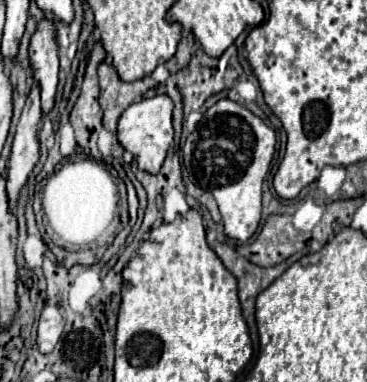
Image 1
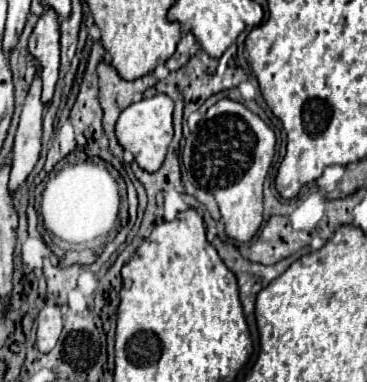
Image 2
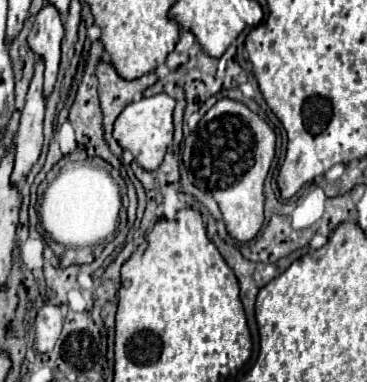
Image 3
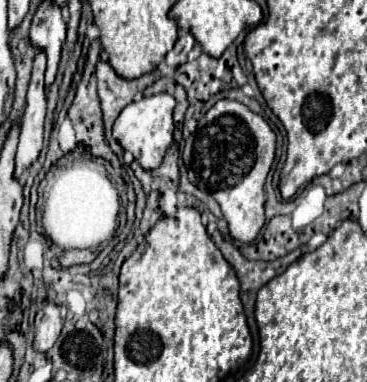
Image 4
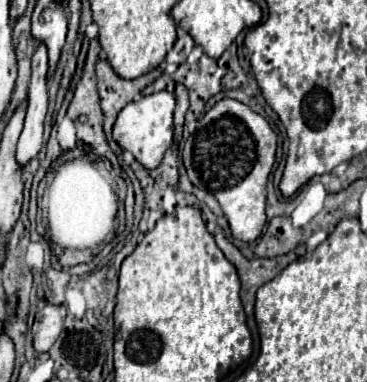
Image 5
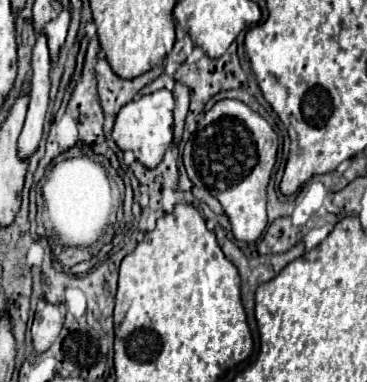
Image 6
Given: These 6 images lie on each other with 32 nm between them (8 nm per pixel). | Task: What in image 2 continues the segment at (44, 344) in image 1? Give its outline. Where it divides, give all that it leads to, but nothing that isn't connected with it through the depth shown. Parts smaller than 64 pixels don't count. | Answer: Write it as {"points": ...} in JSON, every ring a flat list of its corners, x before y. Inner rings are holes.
{"points":[[44,306,36,318,36,348,40,352,50,352,58,342,60,332,62,332,60,306]]}

